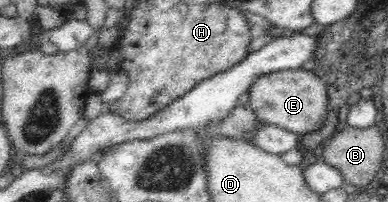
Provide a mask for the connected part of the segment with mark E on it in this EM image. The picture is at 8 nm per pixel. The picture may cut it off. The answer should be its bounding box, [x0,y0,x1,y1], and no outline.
[247,69,327,134]

